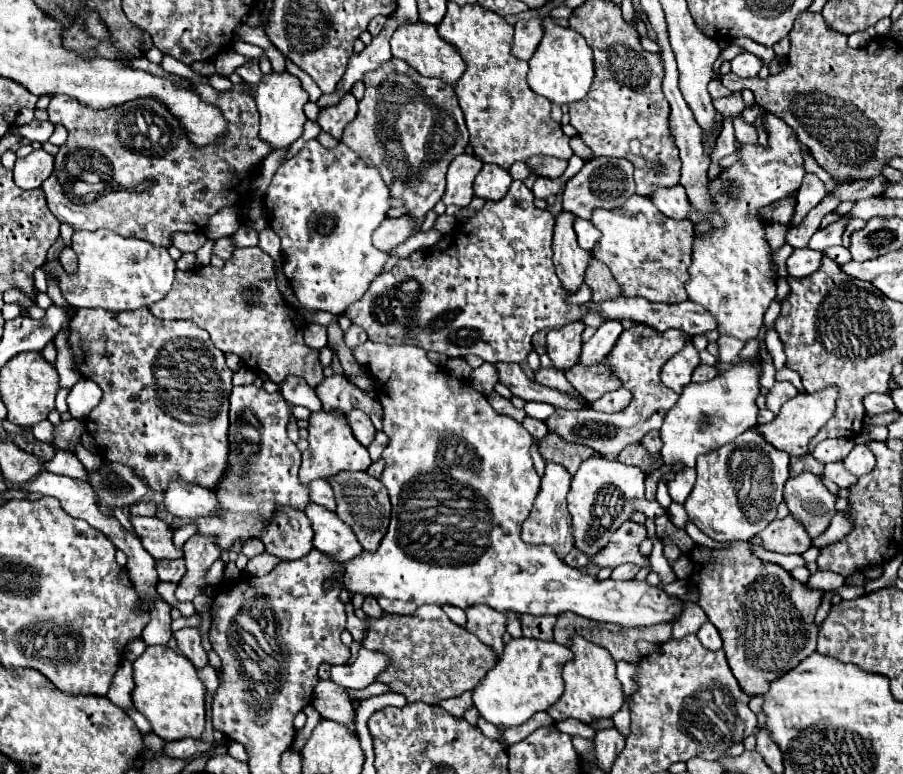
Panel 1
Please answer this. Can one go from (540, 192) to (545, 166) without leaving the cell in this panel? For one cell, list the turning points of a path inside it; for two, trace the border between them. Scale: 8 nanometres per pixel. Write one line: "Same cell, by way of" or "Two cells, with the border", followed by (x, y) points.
Two cells, with the border (539, 177), (545, 176), (546, 178), (553, 179), (560, 177)

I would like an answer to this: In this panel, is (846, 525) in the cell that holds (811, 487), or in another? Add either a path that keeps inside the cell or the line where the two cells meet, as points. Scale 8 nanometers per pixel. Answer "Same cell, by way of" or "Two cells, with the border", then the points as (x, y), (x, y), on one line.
Two cells, with the border (811, 539), (817, 538), (818, 536), (820, 536), (820, 534), (823, 534), (828, 529), (828, 526), (830, 525), (832, 518), (835, 517), (837, 513)

